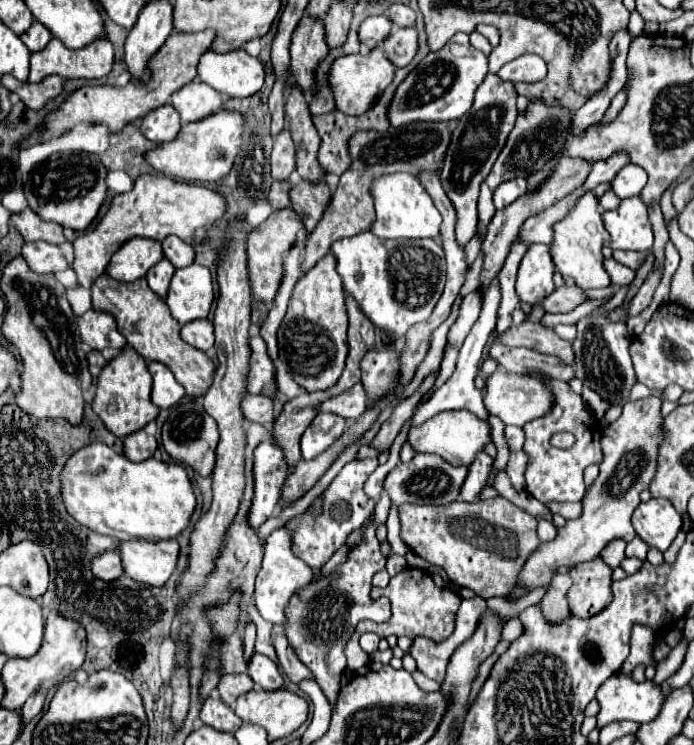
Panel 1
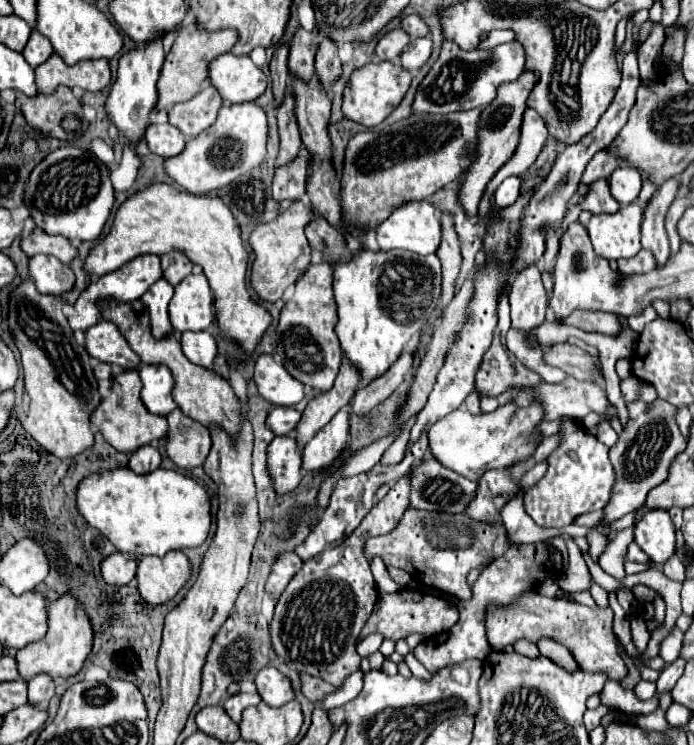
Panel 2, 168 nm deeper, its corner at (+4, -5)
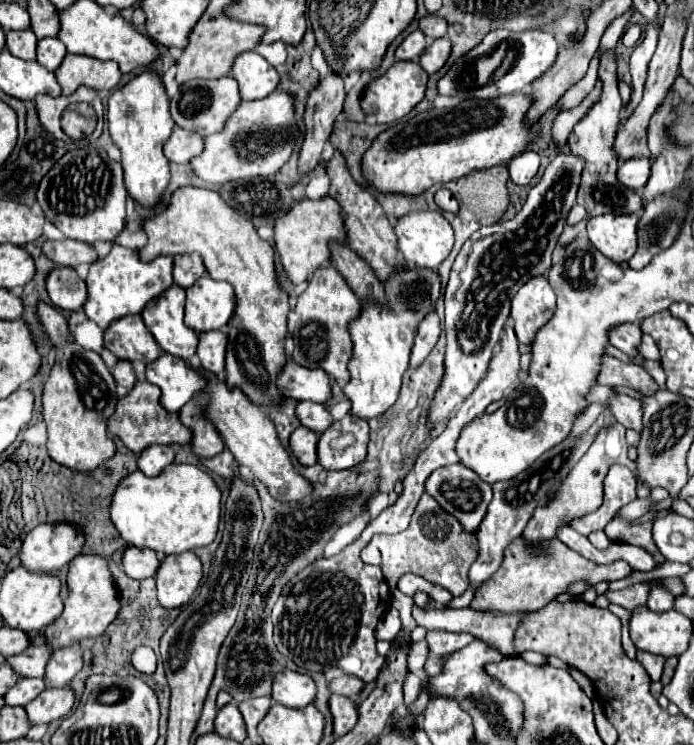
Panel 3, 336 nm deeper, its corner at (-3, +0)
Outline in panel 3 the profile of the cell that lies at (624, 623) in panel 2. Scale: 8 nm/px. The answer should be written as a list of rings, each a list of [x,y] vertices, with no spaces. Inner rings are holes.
[[[638,651],[638,661],[644,665],[652,681],[660,681],[662,677],[662,667],[664,667],[664,657],[656,657],[646,651]]]

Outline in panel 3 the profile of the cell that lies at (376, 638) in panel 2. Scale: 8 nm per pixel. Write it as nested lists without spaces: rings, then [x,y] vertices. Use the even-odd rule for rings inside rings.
[[[390,609],[390,611],[380,619],[380,623],[378,623],[376,639],[378,639],[378,641],[380,641],[380,639],[388,639],[388,641],[392,641],[392,639],[398,635],[400,627],[402,627],[402,623],[400,623],[400,615],[398,615],[398,611],[396,611],[396,609]]]

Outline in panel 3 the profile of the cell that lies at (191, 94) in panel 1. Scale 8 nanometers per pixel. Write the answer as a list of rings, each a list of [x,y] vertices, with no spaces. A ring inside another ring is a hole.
[[[234,77],[192,79],[192,81],[180,85],[178,93],[170,99],[170,115],[178,127],[182,127],[186,131],[194,131],[202,137],[208,137],[208,135],[224,129],[224,123],[236,111],[236,105],[240,105],[240,101],[242,99],[240,99],[238,83]]]

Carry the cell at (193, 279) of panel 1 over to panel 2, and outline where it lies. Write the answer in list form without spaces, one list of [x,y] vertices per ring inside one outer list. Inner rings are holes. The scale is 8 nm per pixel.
[[[189,274],[177,284],[169,302],[171,324],[177,332],[207,330],[213,322],[213,294],[203,274]]]

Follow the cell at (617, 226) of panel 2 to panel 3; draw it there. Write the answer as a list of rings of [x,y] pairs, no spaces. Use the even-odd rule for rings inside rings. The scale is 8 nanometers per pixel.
[[[598,215],[588,221],[588,239],[604,257],[624,263],[636,251],[636,223],[636,215]]]

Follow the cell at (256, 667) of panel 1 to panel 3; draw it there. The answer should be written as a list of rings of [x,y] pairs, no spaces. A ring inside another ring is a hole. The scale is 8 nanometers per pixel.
[[[282,671],[274,677],[272,699],[284,707],[302,709],[310,705],[316,697],[316,683],[310,675],[302,675],[296,671]]]

